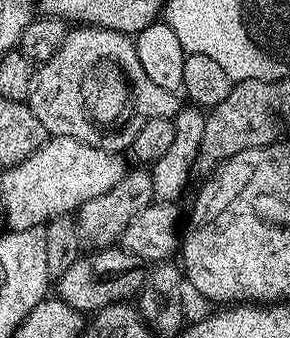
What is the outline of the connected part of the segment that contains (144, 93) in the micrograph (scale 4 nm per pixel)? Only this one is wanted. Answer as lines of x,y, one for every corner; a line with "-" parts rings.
84,24
69,29
56,55
37,69
27,104
49,135
124,152
146,120
175,118
182,105
176,97
146,76
129,35

